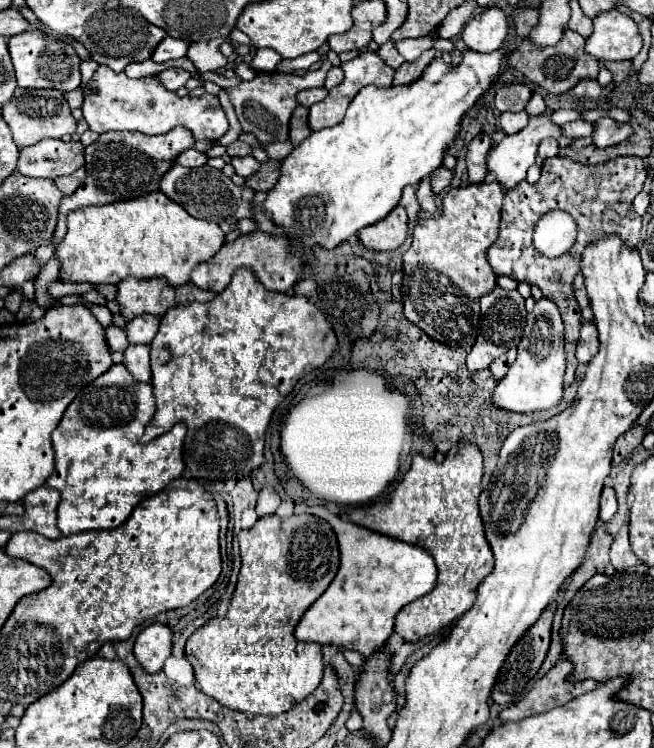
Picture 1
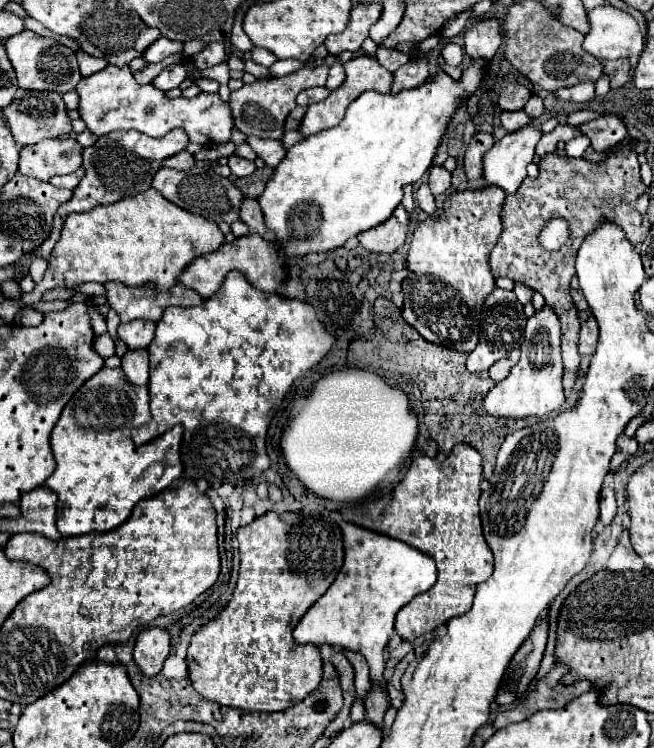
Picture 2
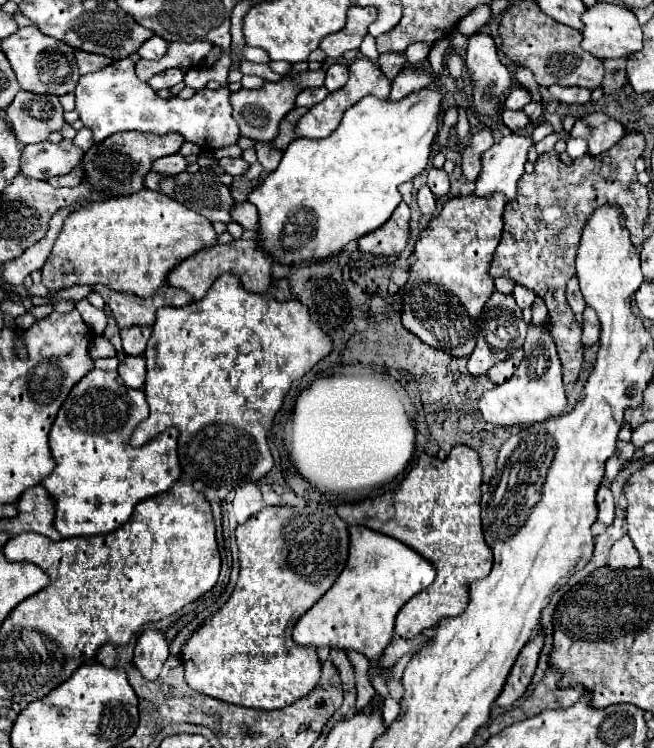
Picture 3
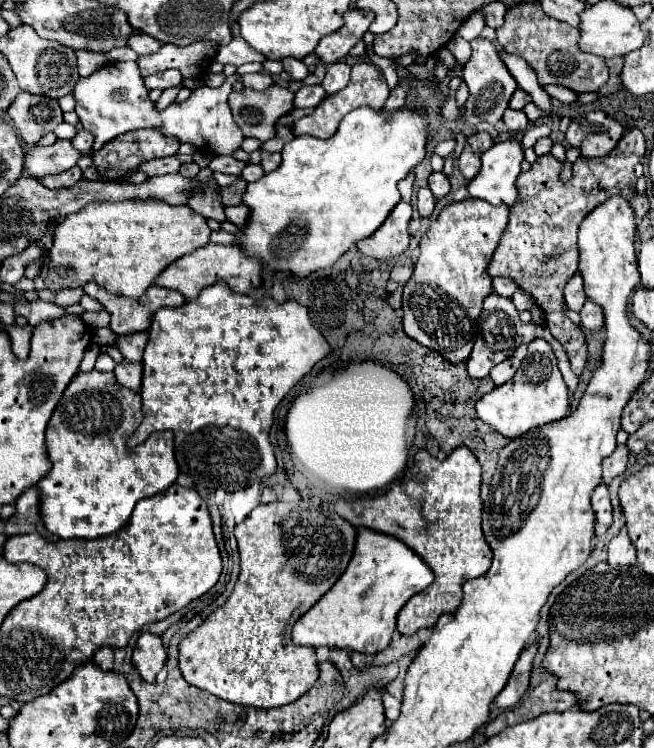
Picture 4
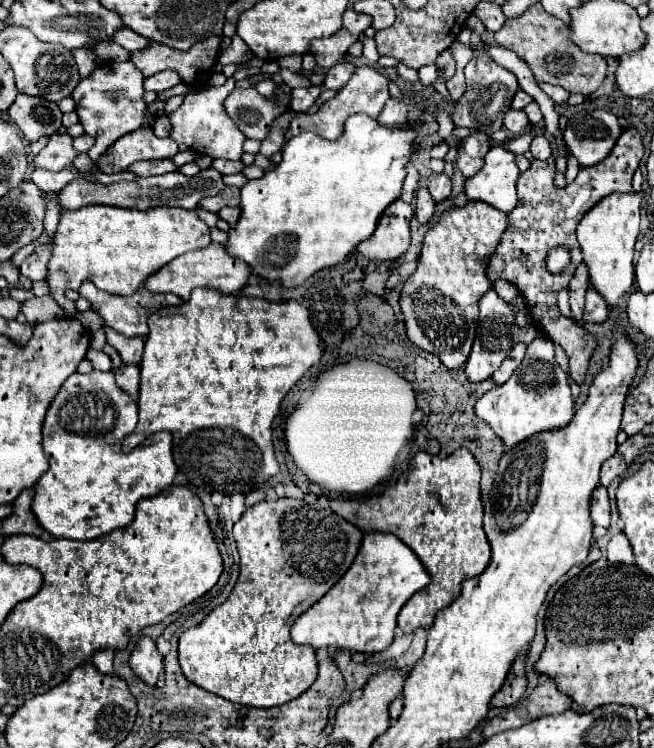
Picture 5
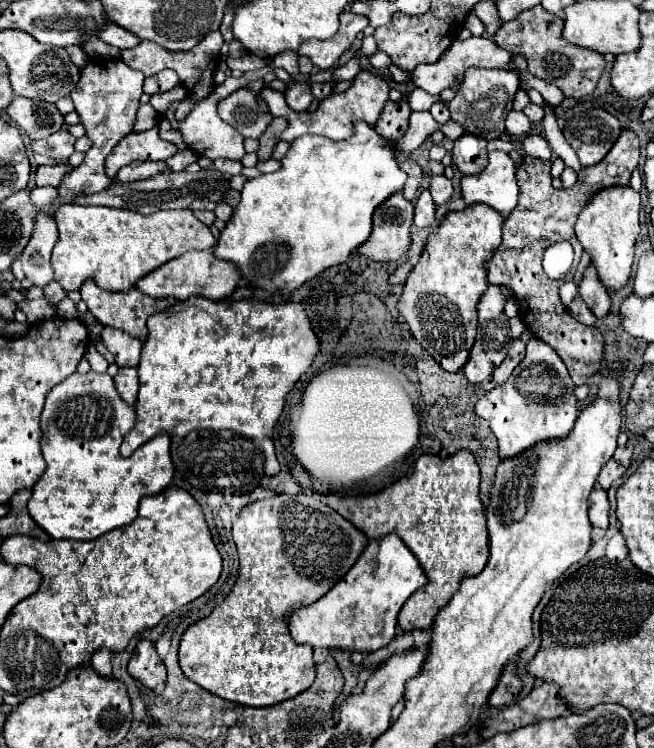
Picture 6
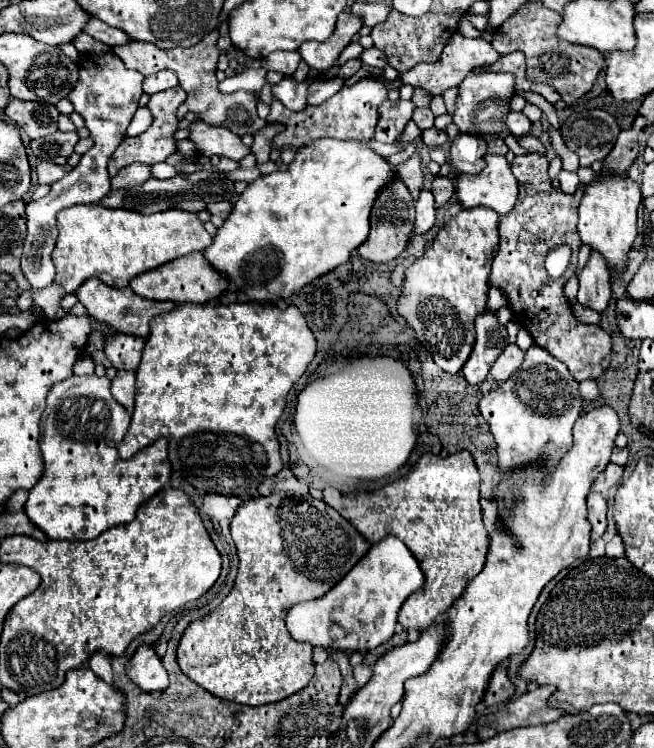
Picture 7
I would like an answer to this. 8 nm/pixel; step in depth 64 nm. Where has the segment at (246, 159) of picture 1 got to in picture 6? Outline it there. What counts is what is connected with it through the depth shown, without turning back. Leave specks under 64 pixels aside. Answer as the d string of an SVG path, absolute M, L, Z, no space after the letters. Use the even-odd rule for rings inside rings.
M214 160L214 168L220 170L222 174L240 174L242 172L242 164L240 162L234 162L234 160Z

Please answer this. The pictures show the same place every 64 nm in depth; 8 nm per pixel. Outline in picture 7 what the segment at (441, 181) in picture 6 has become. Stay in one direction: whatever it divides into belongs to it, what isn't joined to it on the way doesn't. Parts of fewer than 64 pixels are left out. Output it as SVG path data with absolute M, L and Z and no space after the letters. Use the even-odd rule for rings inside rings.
M436 176L430 190L434 194L436 208L440 208L440 206L444 206L452 198L452 194L454 194L454 182L450 178L446 178L446 176Z

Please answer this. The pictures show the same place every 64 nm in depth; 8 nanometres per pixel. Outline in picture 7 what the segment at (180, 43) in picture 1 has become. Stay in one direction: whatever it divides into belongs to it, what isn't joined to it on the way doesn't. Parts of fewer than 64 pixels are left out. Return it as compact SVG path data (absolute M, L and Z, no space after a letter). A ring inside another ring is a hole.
M92 18L92 20L88 22L88 28L84 28L84 32L90 34L92 38L96 38L96 40L108 44L108 46L120 46L120 44L128 44L128 42L132 40L126 32L122 32L122 30L118 30L118 28L112 28L112 26L104 24L104 22L98 20L98 18Z

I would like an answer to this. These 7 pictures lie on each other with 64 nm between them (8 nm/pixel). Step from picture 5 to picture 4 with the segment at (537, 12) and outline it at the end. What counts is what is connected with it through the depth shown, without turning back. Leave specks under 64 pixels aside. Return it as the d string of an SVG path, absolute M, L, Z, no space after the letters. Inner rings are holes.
M520 2L510 8L504 16L504 24L496 30L496 36L502 50L520 56L530 64L530 68L538 74L540 86L560 84L576 92L596 92L608 80L606 62L598 56L580 52L580 32L560 20L546 16L538 2Z

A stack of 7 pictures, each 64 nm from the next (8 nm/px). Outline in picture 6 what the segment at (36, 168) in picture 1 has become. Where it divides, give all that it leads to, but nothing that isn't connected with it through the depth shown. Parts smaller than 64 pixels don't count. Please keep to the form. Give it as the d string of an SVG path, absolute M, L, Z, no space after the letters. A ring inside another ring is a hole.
M60 130L44 140L32 142L32 150L50 160L68 160L74 152L74 142L76 138L68 130Z

